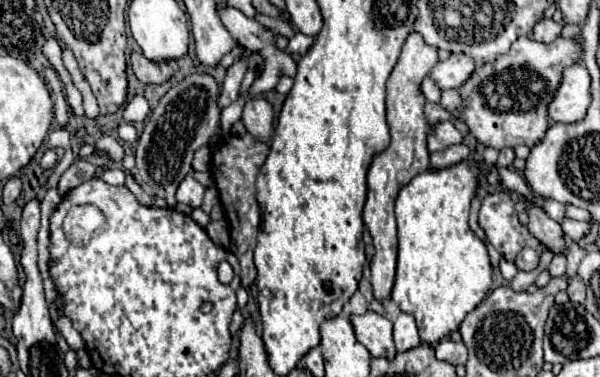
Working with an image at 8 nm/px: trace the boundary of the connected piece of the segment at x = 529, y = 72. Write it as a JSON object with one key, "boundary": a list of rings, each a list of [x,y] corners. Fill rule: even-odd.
{"boundary":[[[519,37],[509,53],[497,57],[491,65],[477,69],[471,75],[471,81],[459,89],[465,107],[463,121],[475,139],[487,147],[535,147],[551,127],[547,111],[561,85],[563,69],[579,63],[581,59],[581,37],[557,37],[551,45],[539,45],[529,37]]]}

